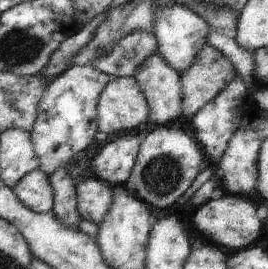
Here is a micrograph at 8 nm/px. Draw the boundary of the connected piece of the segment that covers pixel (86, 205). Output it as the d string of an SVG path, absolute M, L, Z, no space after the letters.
M96 177L86 179L76 186L77 209L82 219L100 225L112 205L111 186Z

